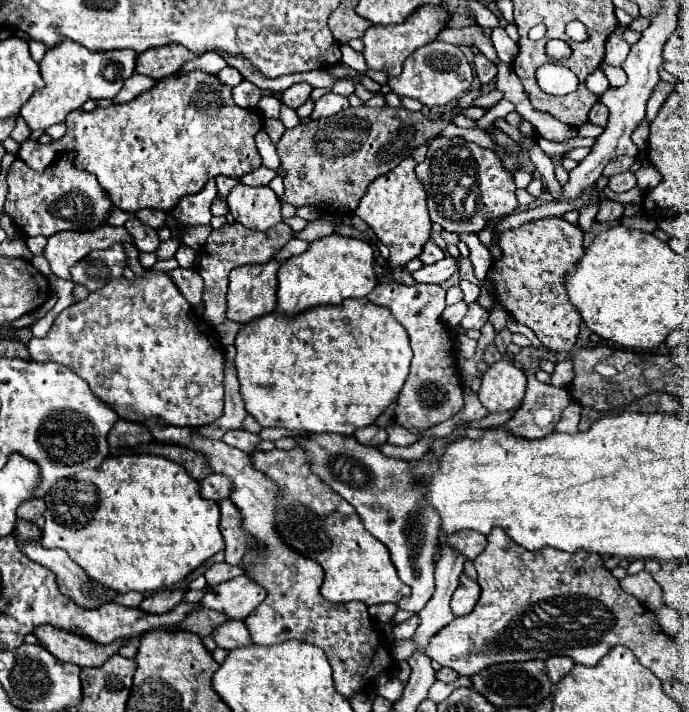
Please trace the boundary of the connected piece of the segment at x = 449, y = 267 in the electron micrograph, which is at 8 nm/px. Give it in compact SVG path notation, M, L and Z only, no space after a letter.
M448 256L436 264L430 266L422 266L420 270L412 272L412 278L420 284L442 284L446 282L454 272L458 270L458 260Z

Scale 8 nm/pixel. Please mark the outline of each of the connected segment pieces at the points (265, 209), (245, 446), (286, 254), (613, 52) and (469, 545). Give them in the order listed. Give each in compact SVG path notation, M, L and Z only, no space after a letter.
M236 184L228 198L230 214L236 222L244 224L250 230L268 230L282 222L280 200L268 186L244 186Z
M230 430L230 432L224 434L222 442L226 442L228 446L238 448L238 450L242 450L242 452L252 454L252 452L256 450L256 446L260 444L260 436L250 434L250 432L246 432L246 430Z
M292 238L290 242L286 242L286 246L282 246L282 250L274 256L274 260L286 262L288 258L292 258L292 256L296 256L296 254L302 254L306 248L308 248L308 242L298 240L298 238Z
M622 30L614 32L608 42L606 42L606 56L604 56L604 64L610 66L622 66L622 62L626 60L630 52L630 46L622 40Z
M460 530L456 534L450 534L446 542L454 548L458 548L466 558L476 558L486 548L486 536L478 534L474 530Z

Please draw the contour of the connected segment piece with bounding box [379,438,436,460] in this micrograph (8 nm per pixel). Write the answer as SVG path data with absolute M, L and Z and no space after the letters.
M429 438L415 442L408 447L395 446L389 443L383 444L379 450L384 455L404 460L417 460L429 450L436 438Z

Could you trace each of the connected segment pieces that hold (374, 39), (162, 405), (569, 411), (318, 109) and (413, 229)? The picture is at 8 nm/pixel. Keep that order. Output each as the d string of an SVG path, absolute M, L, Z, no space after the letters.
M444 2L438 4L438 10L434 10L434 6L422 6L422 10L414 10L414 14L410 16L410 20L402 22L402 26L370 26L364 34L364 58L370 70L384 70L386 74L398 76L402 70L402 62L420 46L434 42L438 38L438 34L444 30L444 26L448 26L450 22L450 14L448 14L448 6Z
M146 270L144 276L136 276L134 280L126 280L126 278L114 278L110 280L104 288L96 290L96 292L90 292L90 296L86 300L80 300L72 306L68 306L66 310L62 310L50 332L44 336L44 338L32 338L30 344L28 344L28 352L30 352L30 358L36 360L36 362L60 362L64 366L68 366L72 372L76 372L80 378L84 378L90 386L90 390L94 392L96 398L100 398L104 404L108 404L112 410L118 412L120 418L124 420L132 420L132 422L144 422L148 418L156 418L160 426L204 426L204 424L210 424L214 420L218 420L222 416L222 410L224 410L224 354L222 354L222 346L218 344L218 336L214 332L214 328L204 322L200 316L194 323L194 312L192 312L192 306L186 302L186 298L178 292L178 288L174 286L174 282L168 278L168 274L160 274L160 272L154 272L154 270Z
M572 402L564 412L558 424L554 426L554 432L564 432L564 434L576 434L578 432L578 422L580 422L580 410L582 406L578 402Z
M328 92L328 94L324 94L318 102L316 102L316 106L314 106L314 110L312 110L312 118L314 120L318 120L318 118L324 118L324 116L332 116L332 114L336 114L336 112L340 112L340 110L346 110L350 104L348 104L348 98L346 96L338 96L338 94L332 94L332 92Z
M406 158L400 162L390 174L384 174L382 178L376 178L366 194L362 196L358 208L354 214L362 218L378 236L378 240L390 250L390 260L388 264L392 268L404 266L412 258L420 256L422 246L430 240L430 230L432 222L428 216L428 206L426 206L426 192L422 190L422 184L418 182L418 176L414 172L416 160Z

